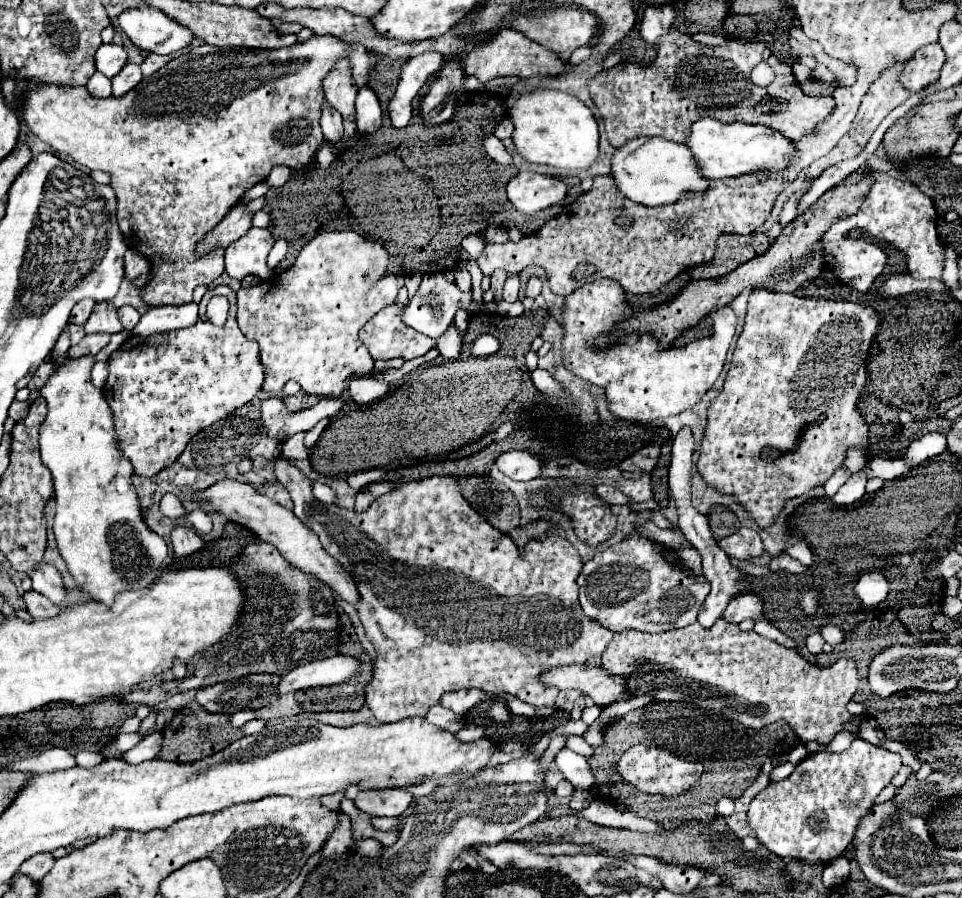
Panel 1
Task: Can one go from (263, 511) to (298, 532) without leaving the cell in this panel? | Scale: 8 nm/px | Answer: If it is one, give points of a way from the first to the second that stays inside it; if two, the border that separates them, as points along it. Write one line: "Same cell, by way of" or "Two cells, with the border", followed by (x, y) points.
Same cell, by way of (282, 517)

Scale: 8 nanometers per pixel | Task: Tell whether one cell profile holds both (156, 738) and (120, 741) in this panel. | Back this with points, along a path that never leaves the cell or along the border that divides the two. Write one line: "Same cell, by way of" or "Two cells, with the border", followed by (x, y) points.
Two cells, with the border (123, 752), (133, 749), (136, 745), (138, 745), (138, 743), (140, 743), (140, 741), (142, 741), (143, 736)

